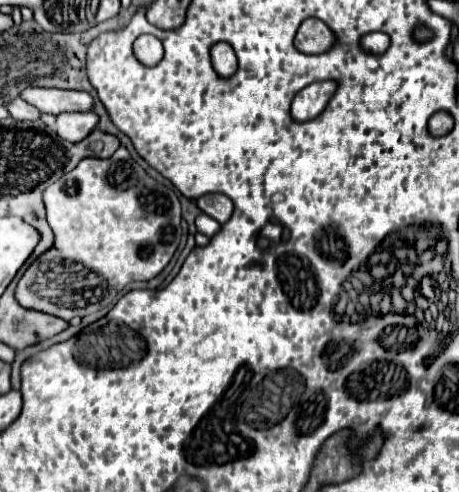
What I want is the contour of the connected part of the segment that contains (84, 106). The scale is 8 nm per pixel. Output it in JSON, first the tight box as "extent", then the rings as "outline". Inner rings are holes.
{"extent":[22,87,94,115],"outline":[[[28,87],[22,91],[22,99],[38,107],[42,113],[52,113],[52,115],[60,115],[66,111],[92,111],[94,109],[92,95],[82,93],[82,91]]]}

